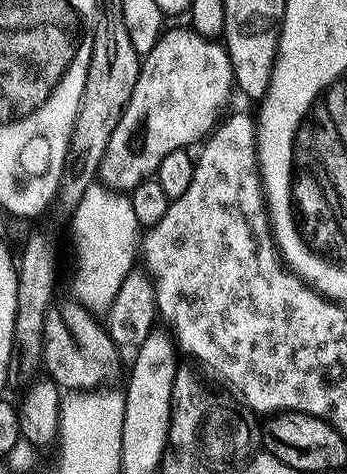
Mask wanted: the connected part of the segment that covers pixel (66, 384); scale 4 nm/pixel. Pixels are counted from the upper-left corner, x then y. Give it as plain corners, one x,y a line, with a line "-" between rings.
79,302
65,304
62,308
54,307
48,313
48,323
45,326
45,352
43,368
48,379
52,380
62,390
97,390
108,380
117,376
121,368
121,360
117,357
119,347
106,332
106,325
88,308
84,308

